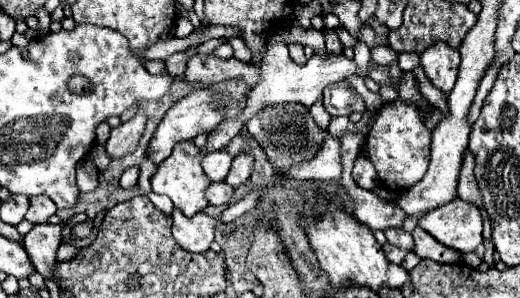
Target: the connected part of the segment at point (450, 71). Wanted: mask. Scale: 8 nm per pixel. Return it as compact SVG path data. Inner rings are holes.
M434 42L420 54L420 64L428 80L438 90L442 90L444 94L452 92L454 82L458 78L458 68L460 68L458 48L450 48L448 44Z

